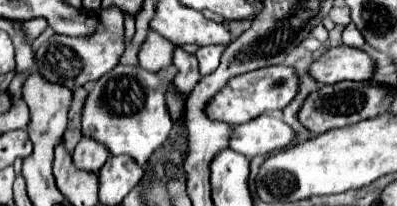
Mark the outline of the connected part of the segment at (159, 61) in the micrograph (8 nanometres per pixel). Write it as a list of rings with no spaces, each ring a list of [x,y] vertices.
[[[149,31],[143,49],[139,51],[139,65],[149,71],[159,71],[167,65],[171,65],[175,45],[167,39],[163,39],[159,33]]]

